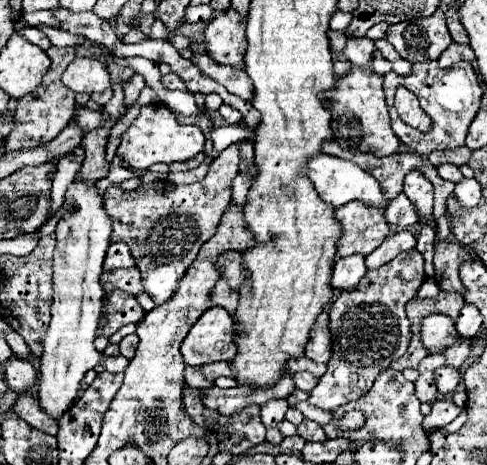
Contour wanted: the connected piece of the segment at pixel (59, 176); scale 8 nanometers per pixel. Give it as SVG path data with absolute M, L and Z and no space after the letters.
M78 145L74 151L64 155L56 163L56 175L54 175L52 193L50 193L50 217L62 207L64 191L68 189L66 185L72 183L72 179L76 177L76 171L80 171L80 167L82 167L82 161L84 161L84 147Z

